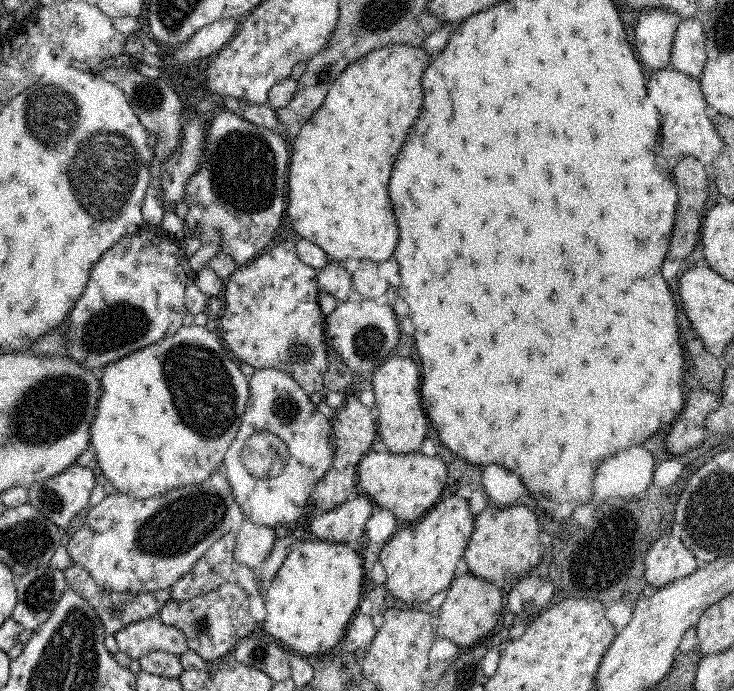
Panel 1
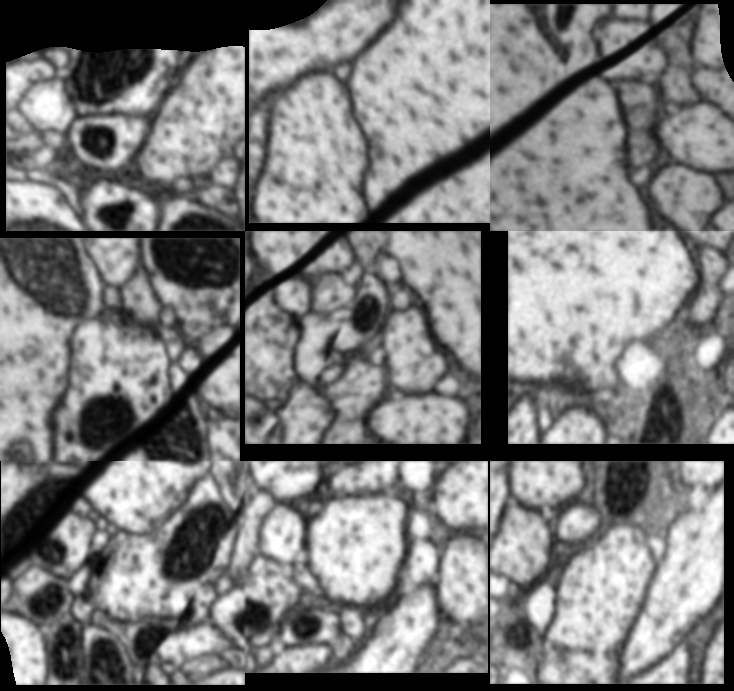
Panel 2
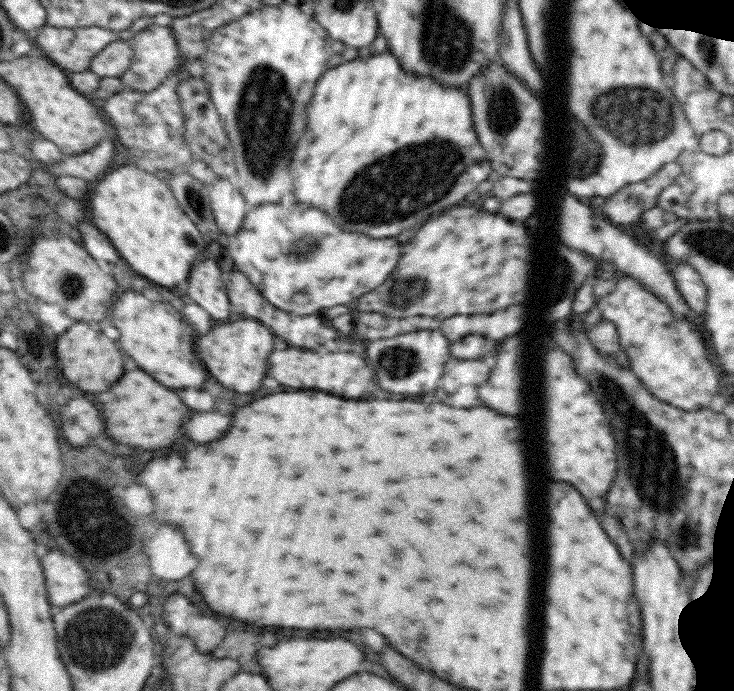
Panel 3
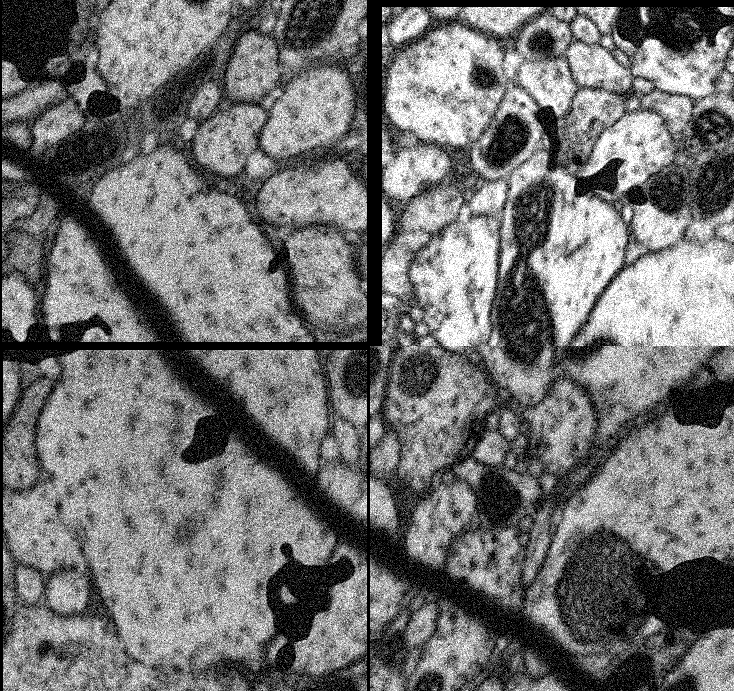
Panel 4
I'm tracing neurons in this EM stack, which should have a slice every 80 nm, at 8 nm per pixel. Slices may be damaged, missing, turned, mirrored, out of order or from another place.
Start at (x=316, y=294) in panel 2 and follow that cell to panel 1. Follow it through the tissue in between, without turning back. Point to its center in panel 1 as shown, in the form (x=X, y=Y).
(x=363, y=280)

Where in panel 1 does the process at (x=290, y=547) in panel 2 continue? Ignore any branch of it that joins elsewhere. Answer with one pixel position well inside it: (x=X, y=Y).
(x=252, y=543)

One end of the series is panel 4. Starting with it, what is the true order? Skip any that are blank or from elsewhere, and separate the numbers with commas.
4, 3, 1, 2

